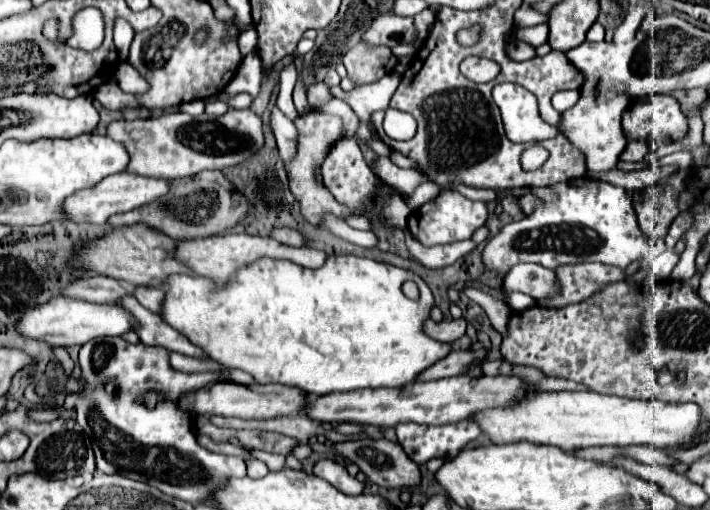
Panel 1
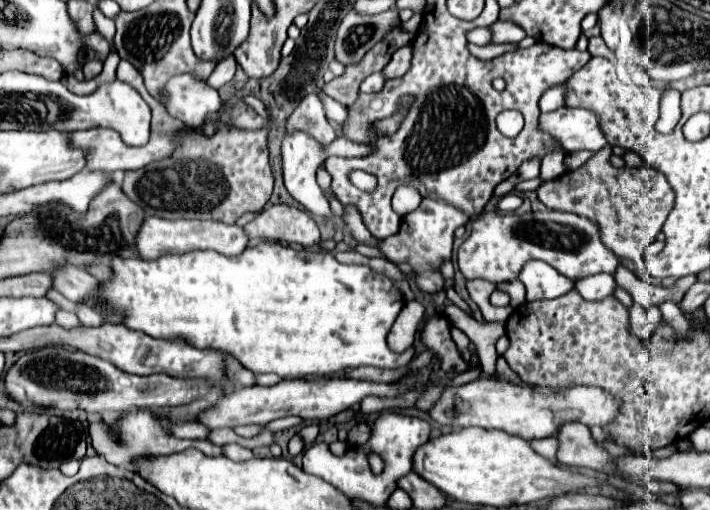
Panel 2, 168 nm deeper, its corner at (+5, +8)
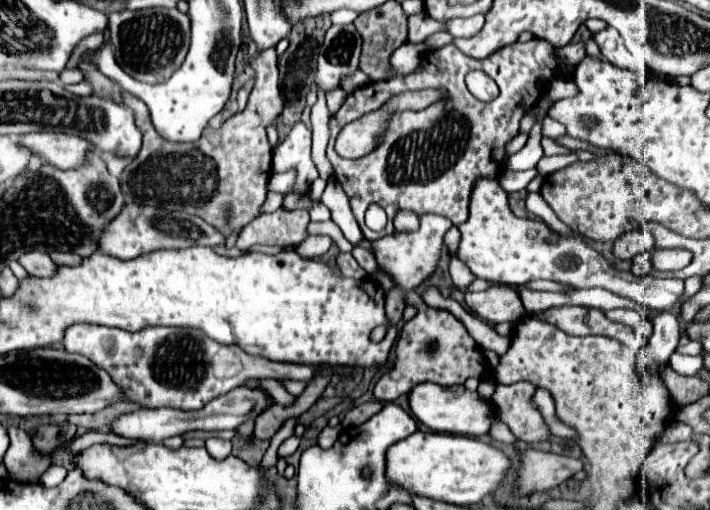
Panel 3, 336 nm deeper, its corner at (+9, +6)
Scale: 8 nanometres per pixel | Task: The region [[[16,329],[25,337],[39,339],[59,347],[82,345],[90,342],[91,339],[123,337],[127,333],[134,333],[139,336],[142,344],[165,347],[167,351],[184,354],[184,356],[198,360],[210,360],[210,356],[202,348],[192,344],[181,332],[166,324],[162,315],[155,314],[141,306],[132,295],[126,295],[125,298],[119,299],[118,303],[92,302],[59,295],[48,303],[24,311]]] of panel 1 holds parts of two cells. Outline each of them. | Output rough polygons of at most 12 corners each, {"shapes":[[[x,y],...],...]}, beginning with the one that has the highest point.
{"shapes":[[[59,295],[16,329],[54,346],[135,334],[119,303]],[[132,295],[118,303],[140,323],[142,344],[198,360],[202,348],[166,324],[162,315],[141,306]]]}

